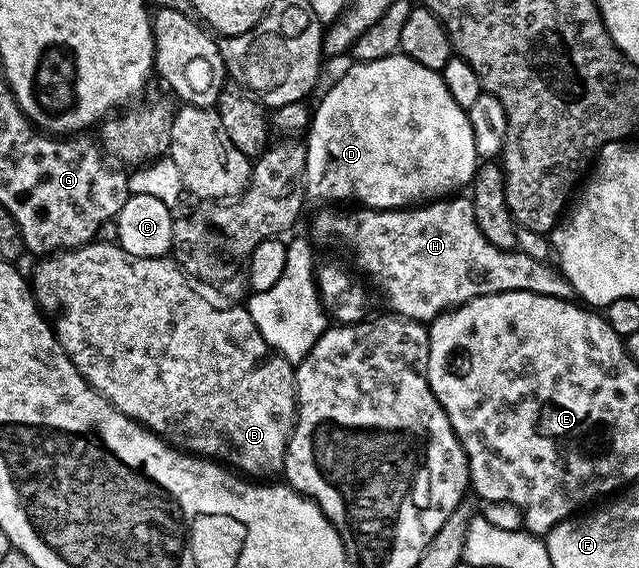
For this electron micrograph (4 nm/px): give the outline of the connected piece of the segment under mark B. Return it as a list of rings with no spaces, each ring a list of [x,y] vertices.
[[[95,241],[85,243],[82,247],[73,247],[71,251],[58,251],[47,257],[41,258],[40,263],[36,267],[36,272],[30,275],[30,286],[32,294],[36,297],[36,306],[40,308],[41,312],[45,316],[53,317],[56,315],[56,323],[54,319],[54,334],[56,340],[60,342],[60,348],[68,354],[68,360],[75,365],[78,369],[78,373],[86,380],[90,386],[95,389],[99,395],[104,395],[110,402],[117,407],[124,415],[127,415],[129,419],[135,421],[139,426],[149,430],[154,435],[160,436],[165,443],[181,450],[189,452],[197,457],[203,457],[206,459],[214,459],[217,461],[223,461],[229,468],[235,469],[237,472],[243,473],[248,477],[276,477],[283,472],[284,469],[284,455],[288,451],[288,439],[292,436],[292,428],[296,425],[296,373],[293,364],[289,363],[287,359],[284,359],[279,353],[269,347],[267,341],[263,339],[262,333],[259,331],[257,325],[251,320],[251,315],[248,312],[247,306],[244,305],[224,305],[228,307],[215,307],[206,296],[203,295],[203,290],[197,289],[194,286],[193,280],[189,279],[185,275],[180,266],[176,264],[175,259],[171,257],[165,257],[162,259],[151,259],[150,257],[134,257],[130,253],[126,253],[123,249],[115,243],[102,244]]]

